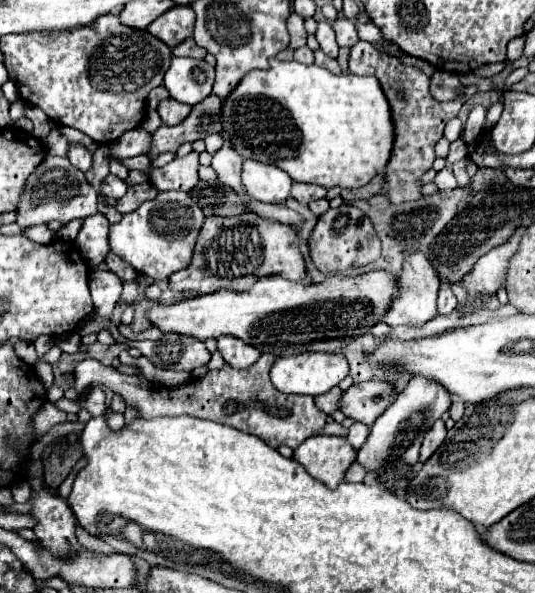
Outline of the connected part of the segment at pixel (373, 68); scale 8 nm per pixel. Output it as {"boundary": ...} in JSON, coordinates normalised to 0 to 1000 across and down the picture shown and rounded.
{"boundary":[[[671,69],[667,76],[656,79],[652,120],[667,126],[701,126],[731,180],[731,197],[738,211],[738,238],[731,251],[731,268],[716,288],[723,336],[735,346],[787,336],[791,325],[787,325],[783,302],[791,292],[798,292],[809,282],[809,272],[813,272],[809,248],[828,231],[832,207],[854,197],[865,174],[862,170],[824,174],[809,167],[802,157],[802,137],[806,137],[802,126],[794,126],[783,113],[757,110],[750,99],[708,86],[686,69]]]}

